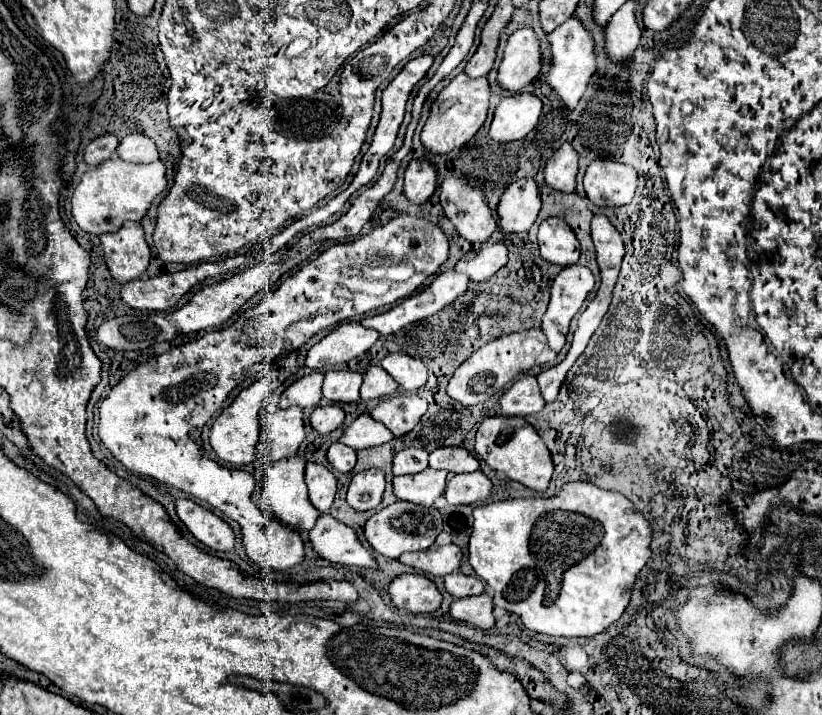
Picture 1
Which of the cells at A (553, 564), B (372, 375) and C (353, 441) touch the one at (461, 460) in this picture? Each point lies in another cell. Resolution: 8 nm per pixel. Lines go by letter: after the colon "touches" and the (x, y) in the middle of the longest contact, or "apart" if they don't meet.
A: apart
B: apart
C: apart

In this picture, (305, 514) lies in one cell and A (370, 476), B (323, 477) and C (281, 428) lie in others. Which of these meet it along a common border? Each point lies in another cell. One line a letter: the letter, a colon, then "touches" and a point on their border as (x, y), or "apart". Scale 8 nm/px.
A: apart
B: touches (307, 491)
C: touches (283, 457)

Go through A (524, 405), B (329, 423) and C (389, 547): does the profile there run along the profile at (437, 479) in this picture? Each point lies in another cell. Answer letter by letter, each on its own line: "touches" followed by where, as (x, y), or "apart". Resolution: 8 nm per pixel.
A: apart
B: apart
C: touches (415, 503)

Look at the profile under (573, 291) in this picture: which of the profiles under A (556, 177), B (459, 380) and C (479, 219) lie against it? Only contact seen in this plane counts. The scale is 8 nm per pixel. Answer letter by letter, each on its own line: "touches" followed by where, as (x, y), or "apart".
A: apart
B: touches (547, 342)
C: apart

